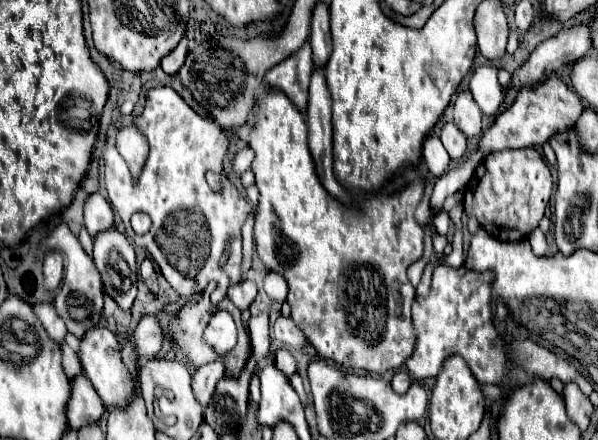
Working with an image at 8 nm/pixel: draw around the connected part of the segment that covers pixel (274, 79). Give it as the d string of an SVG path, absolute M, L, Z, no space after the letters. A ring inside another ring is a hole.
M311 39L305 41L305 45L293 53L293 57L287 57L279 65L267 71L265 85L269 87L281 87L281 91L287 93L287 97L301 109L307 105L307 87L309 77L313 69L311 59Z

